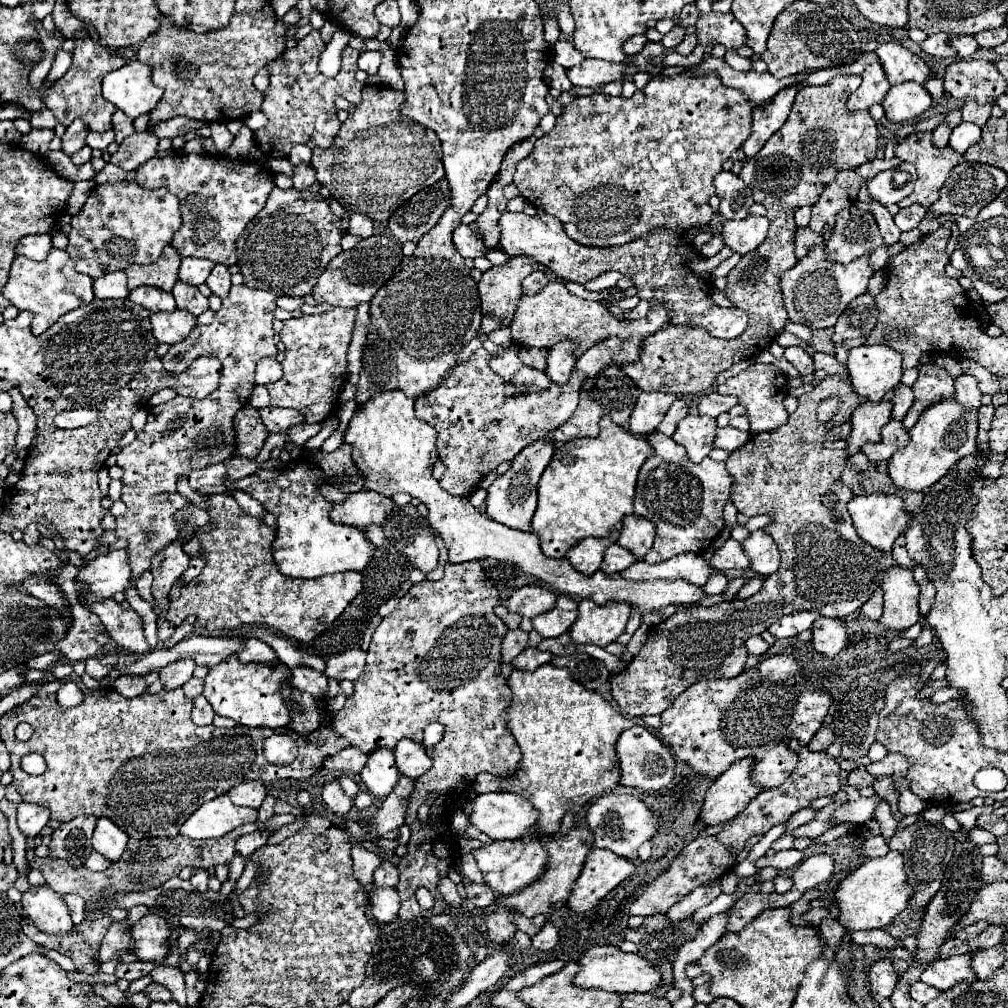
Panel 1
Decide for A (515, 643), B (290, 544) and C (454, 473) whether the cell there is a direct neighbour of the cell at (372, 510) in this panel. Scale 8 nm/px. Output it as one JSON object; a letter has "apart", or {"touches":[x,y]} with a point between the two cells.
{"A":"apart","B":{"touches":[344,524]},"C":"apart"}

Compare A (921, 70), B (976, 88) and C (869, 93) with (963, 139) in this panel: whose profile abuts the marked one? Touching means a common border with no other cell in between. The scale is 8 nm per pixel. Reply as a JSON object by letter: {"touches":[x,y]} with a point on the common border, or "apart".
{"A":"apart","B":"apart","C":"apart"}

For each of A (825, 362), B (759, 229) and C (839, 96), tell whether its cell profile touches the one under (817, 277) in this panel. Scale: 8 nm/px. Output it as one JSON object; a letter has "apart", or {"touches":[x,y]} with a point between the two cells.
{"A":"apart","B":"apart","C":{"touches":[781,292]}}

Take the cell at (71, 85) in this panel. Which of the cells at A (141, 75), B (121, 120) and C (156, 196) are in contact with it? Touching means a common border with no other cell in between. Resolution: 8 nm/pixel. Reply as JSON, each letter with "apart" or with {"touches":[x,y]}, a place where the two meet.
{"A":{"touches":[101,85]},"B":{"touches":[111,118]},"C":"apart"}

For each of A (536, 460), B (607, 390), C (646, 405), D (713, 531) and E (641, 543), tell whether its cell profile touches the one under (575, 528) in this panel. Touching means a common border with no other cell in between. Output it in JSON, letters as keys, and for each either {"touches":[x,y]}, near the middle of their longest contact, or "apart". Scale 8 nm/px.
{"A":{"touches":[537,487]},"B":{"touches":[599,430]},"C":{"touches":[634,433]},"D":{"touches":[639,470]},"E":{"touches":[623,520]}}

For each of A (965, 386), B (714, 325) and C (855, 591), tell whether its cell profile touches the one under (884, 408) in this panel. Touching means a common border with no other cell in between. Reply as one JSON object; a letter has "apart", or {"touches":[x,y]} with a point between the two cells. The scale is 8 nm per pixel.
{"A":"apart","B":"apart","C":{"touches":[853,410]}}

